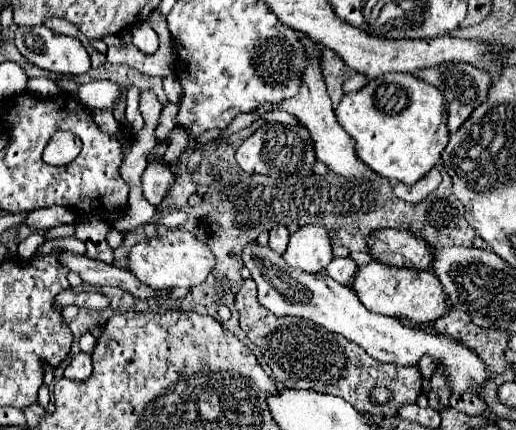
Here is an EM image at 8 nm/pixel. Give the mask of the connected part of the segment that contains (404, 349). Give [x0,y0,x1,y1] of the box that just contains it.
[242,244,494,394]

